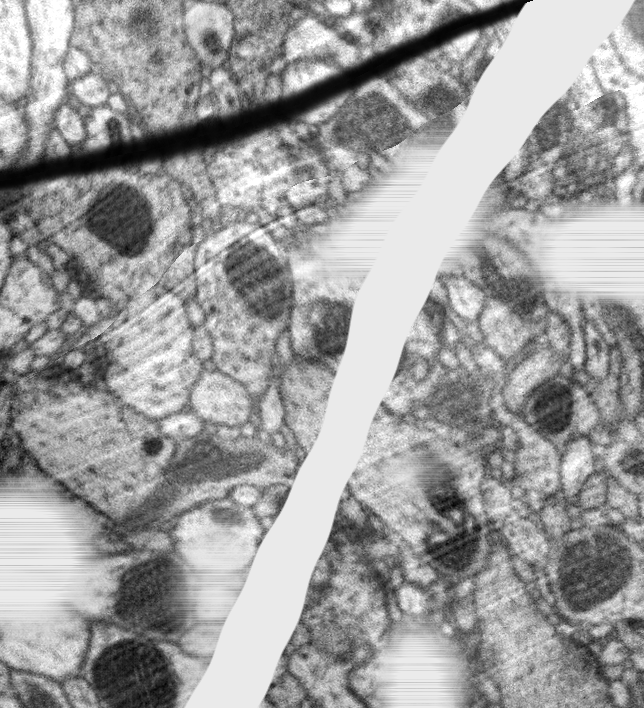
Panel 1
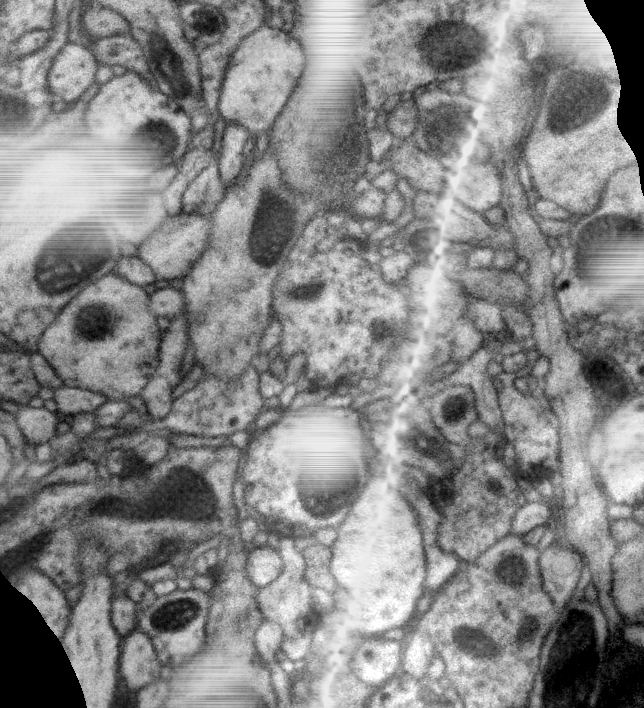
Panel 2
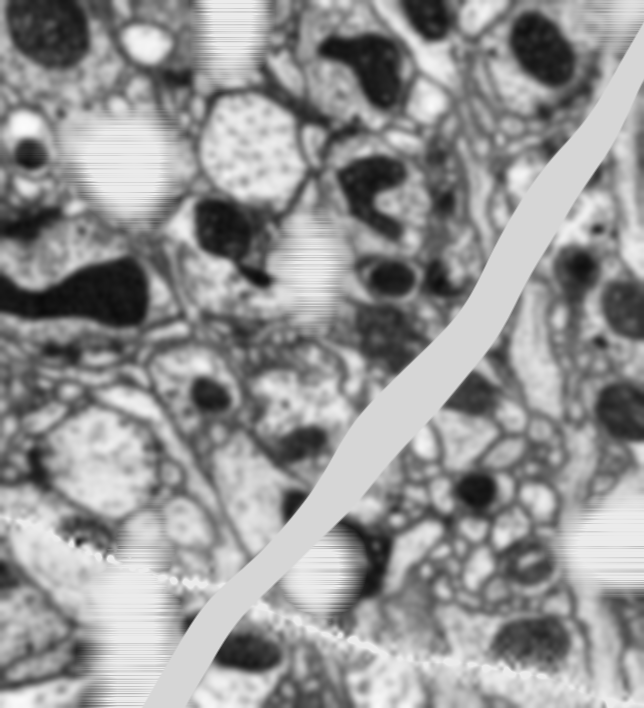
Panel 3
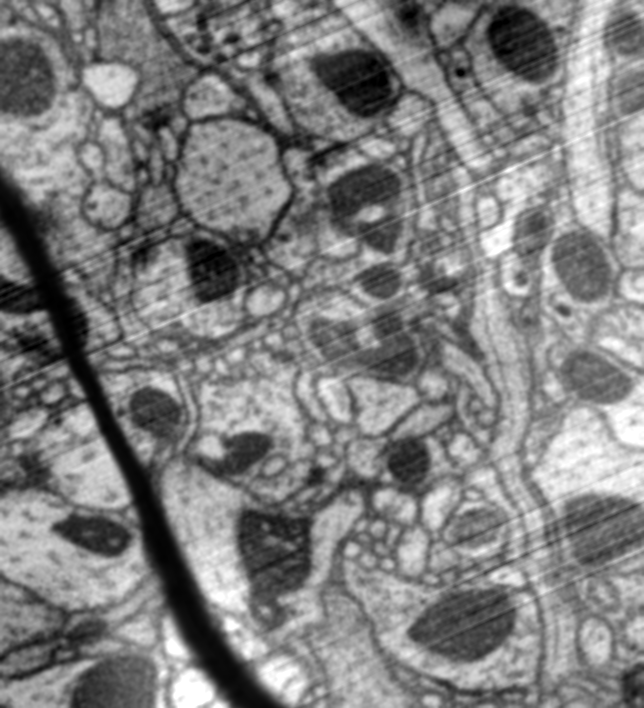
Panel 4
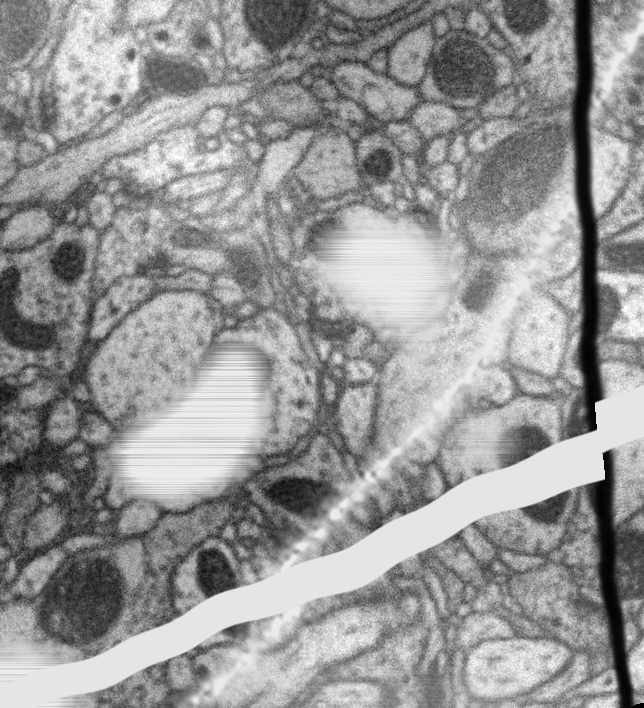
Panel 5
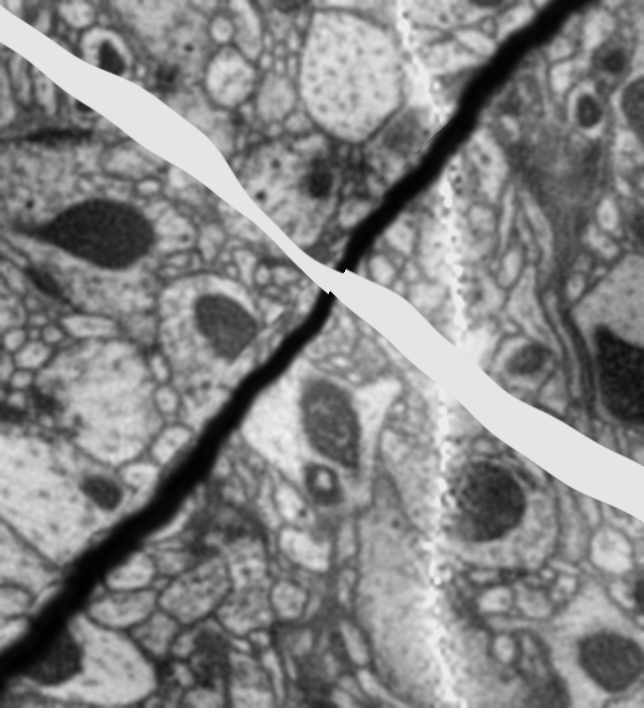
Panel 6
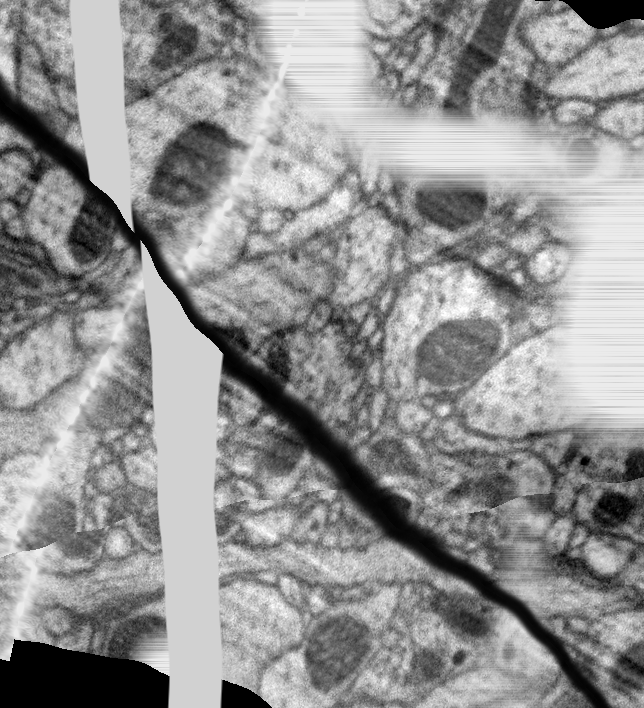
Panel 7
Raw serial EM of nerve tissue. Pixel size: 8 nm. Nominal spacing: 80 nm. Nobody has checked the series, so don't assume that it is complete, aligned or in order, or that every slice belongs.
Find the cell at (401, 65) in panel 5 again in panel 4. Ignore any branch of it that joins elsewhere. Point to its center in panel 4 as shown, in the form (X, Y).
(461, 449)

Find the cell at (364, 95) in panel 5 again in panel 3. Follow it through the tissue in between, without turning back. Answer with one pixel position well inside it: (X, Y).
(507, 528)

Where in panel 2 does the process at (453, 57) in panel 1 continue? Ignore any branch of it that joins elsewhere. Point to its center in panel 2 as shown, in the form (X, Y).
(560, 567)

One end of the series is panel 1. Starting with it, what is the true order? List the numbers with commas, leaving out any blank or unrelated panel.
1, 6, 4, 3, 7, 2, 5

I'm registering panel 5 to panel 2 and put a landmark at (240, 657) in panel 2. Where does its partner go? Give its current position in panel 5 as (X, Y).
(142, 550)

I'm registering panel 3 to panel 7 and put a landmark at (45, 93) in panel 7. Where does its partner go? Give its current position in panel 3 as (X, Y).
(51, 654)

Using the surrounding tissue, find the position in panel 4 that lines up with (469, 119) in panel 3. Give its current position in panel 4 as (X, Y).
(454, 120)

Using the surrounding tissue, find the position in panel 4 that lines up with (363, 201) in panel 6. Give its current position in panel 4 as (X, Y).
(263, 295)

